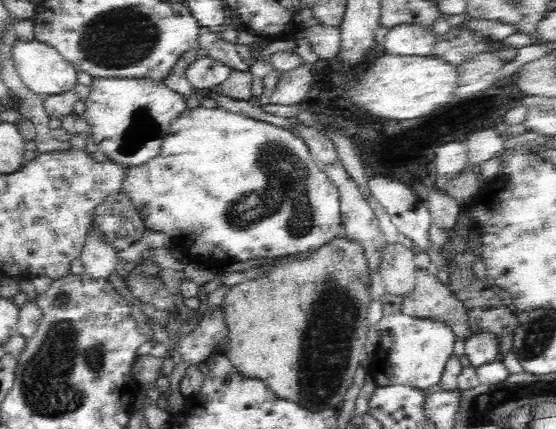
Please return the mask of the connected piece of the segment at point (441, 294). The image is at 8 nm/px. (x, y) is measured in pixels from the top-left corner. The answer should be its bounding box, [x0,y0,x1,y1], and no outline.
[402,268,473,340]

